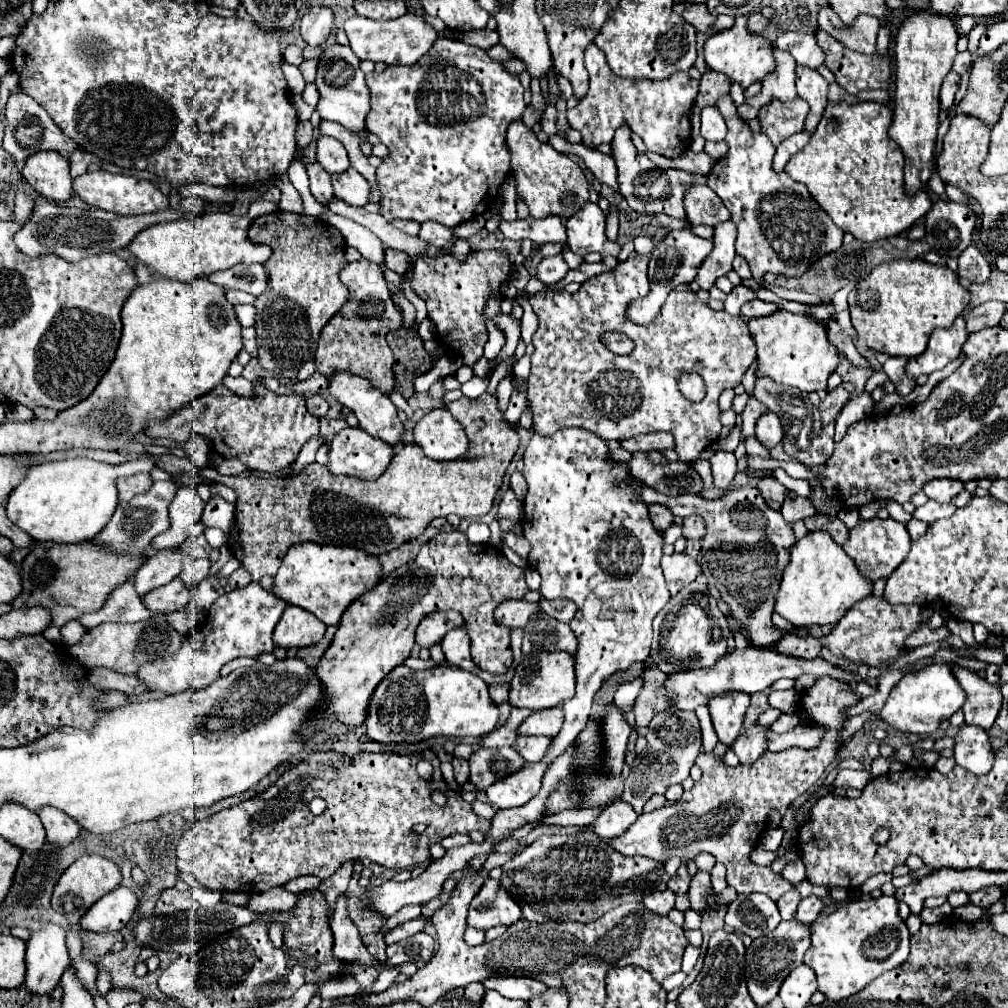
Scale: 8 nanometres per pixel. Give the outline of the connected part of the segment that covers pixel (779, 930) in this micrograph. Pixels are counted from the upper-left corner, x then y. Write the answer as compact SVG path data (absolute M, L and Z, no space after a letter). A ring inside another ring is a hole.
M796 917L780 921L778 927L766 937L758 937L746 949L746 983L758 1007L766 1007L776 995L788 973L804 963L804 953L810 947L810 925L802 925Z

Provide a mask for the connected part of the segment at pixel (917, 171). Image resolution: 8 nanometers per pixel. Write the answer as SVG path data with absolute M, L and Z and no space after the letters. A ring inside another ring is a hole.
M930 7L914 11L904 19L898 29L894 59L896 59L896 89L894 89L894 121L890 127L890 137L900 145L904 153L904 189L906 193L916 193L926 187L930 173L934 169L934 147L938 131L938 93L942 79L952 67L956 57L956 43L960 39L956 27L958 13L936 13Z

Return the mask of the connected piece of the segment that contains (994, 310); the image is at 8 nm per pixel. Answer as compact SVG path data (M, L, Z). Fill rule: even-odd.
M988 301L984 305L978 305L970 311L968 319L966 319L966 325L968 325L968 331L978 331L978 329L984 329L984 327L996 327L1004 315L1006 307L1004 303L1000 301Z

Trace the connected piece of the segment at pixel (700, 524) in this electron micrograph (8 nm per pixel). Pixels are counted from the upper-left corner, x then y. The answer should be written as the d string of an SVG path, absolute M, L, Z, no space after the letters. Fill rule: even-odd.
M690 515L682 523L684 527L684 537L686 539L702 539L706 533L706 521L702 521L700 515Z

